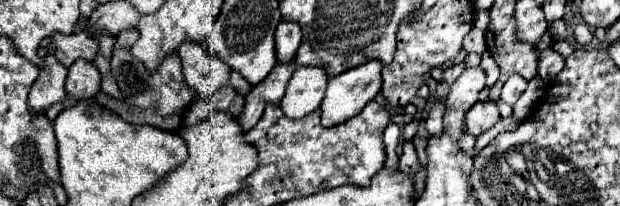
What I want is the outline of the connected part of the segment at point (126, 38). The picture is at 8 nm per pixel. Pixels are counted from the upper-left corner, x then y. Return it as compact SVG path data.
M128 28L124 32L120 32L116 36L116 44L112 50L112 76L118 82L118 88L122 90L122 100L114 100L110 96L106 96L104 92L98 92L94 96L94 100L98 104L102 104L104 108L116 112L118 116L122 116L126 122L132 124L150 124L154 128L166 130L166 132L176 132L182 124L184 118L178 118L180 114L184 114L192 100L196 98L196 92L184 82L184 74L182 74L182 60L178 56L178 52L168 54L162 64L158 66L158 70L152 74L140 60L136 60L130 52L132 44L138 40L138 30L136 28Z

